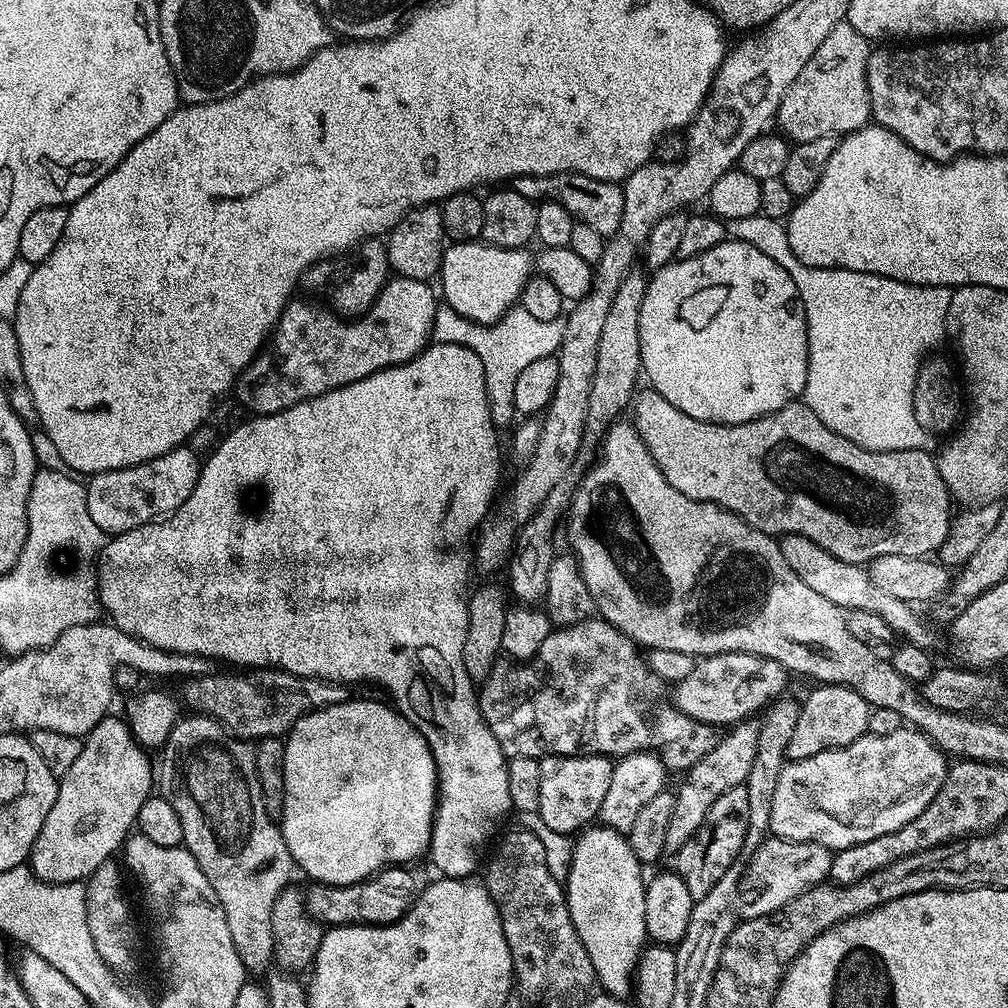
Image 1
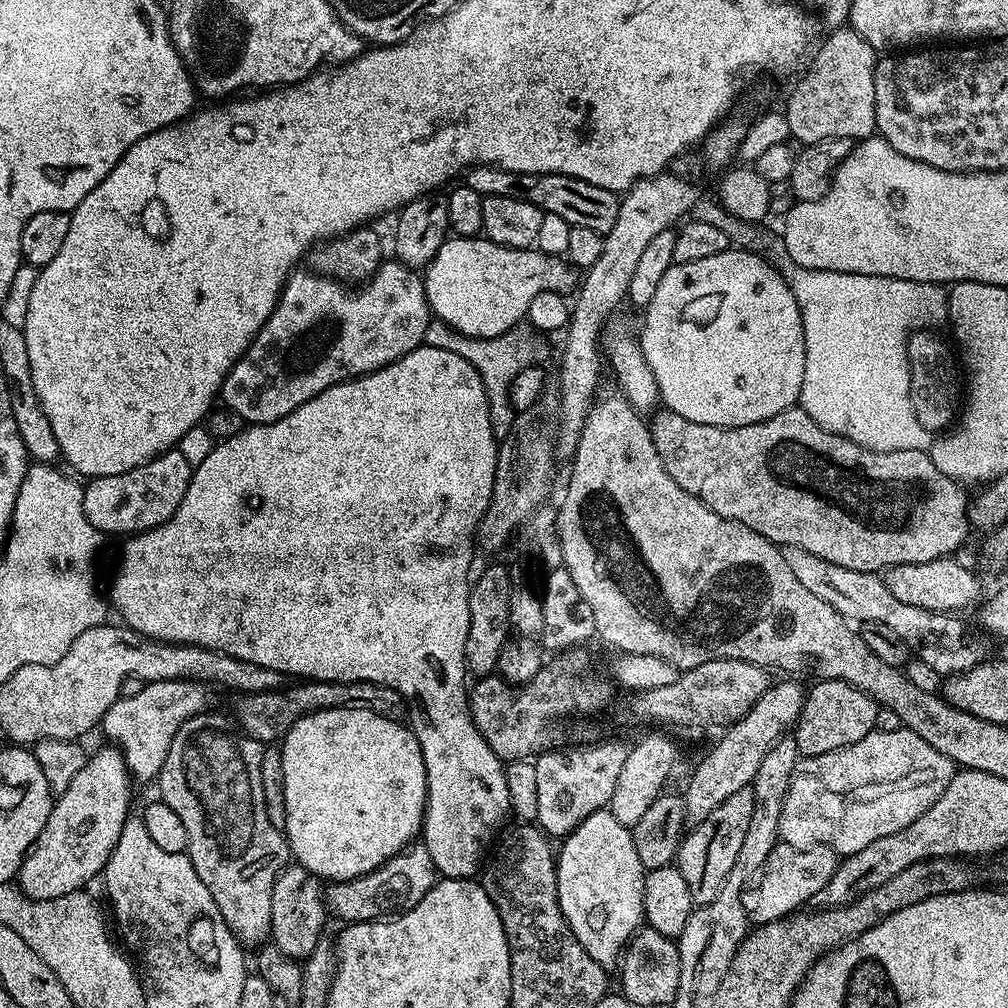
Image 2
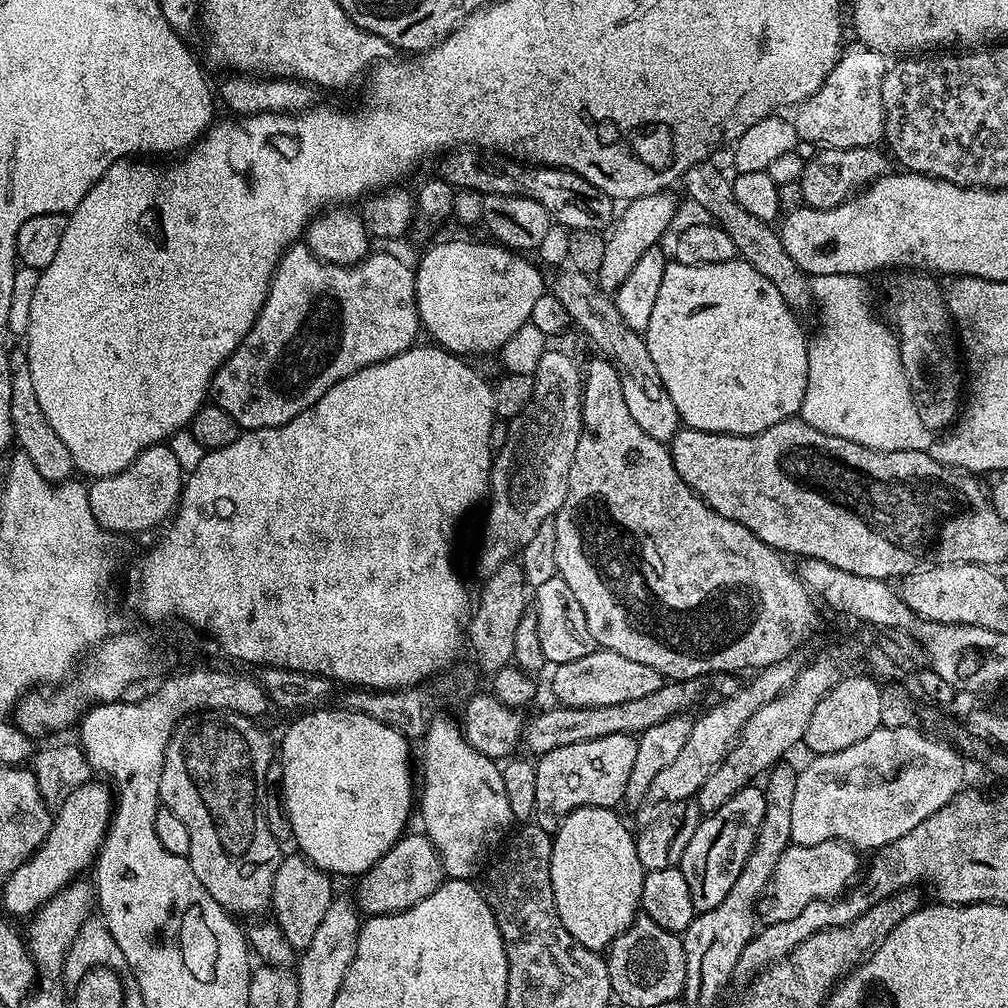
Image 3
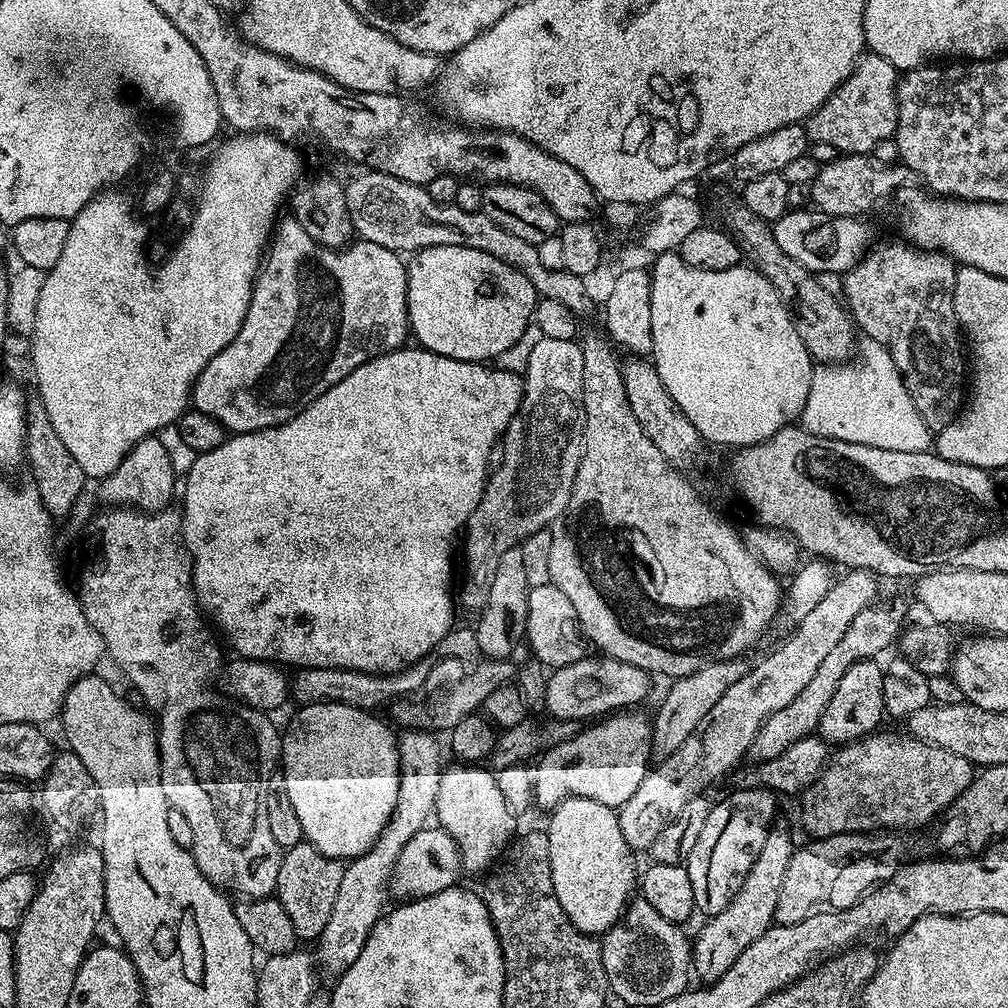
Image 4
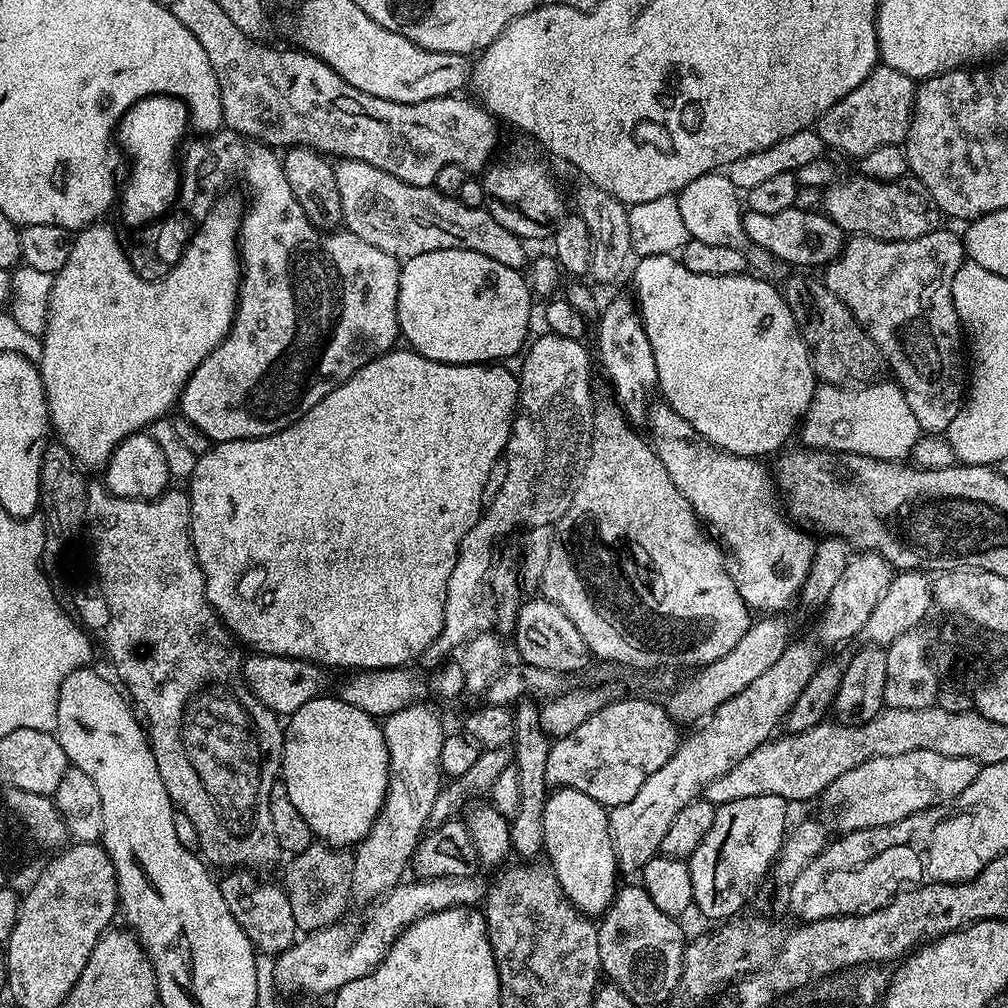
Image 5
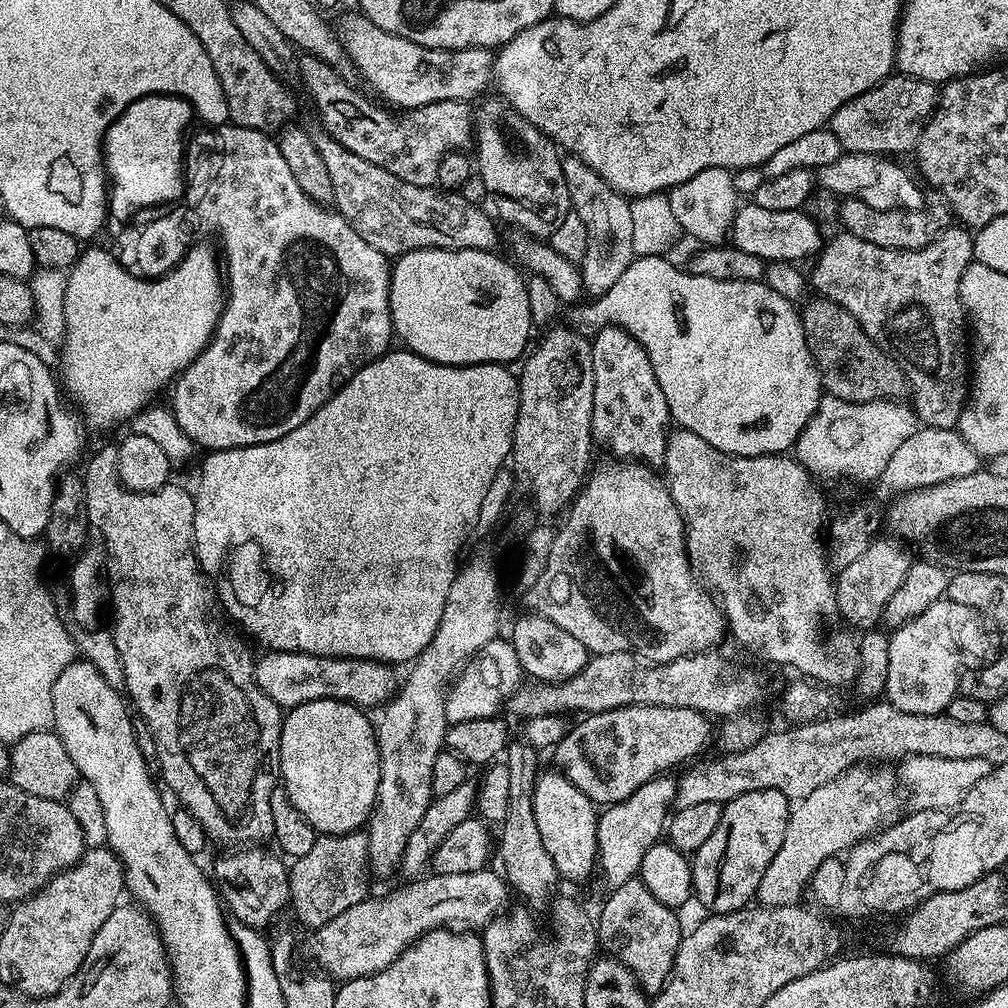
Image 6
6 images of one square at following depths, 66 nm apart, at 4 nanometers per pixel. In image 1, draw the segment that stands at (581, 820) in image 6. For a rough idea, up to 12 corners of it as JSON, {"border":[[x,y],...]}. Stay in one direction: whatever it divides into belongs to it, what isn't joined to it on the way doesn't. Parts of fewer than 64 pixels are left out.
{"border":[[625,833],[575,837],[562,884],[596,984],[633,991],[648,940]]}

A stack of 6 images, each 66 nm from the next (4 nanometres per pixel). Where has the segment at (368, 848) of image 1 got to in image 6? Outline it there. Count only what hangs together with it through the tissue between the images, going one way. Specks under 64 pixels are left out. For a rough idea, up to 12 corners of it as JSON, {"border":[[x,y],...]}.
{"border":[[347,700],[287,709],[280,775],[317,833],[363,829],[373,721]]}

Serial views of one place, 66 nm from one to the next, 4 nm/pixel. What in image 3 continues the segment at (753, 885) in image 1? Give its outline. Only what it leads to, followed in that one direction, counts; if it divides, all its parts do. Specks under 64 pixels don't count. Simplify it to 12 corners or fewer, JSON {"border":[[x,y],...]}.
{"border":[[841,840],[790,843],[774,866],[763,923],[839,897],[861,871]]}

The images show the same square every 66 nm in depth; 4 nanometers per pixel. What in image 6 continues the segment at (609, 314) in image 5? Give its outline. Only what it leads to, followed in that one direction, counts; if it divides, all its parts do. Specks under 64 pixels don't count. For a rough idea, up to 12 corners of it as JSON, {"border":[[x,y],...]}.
{"border":[[591,337],[592,439],[613,457],[664,463],[666,394],[641,344]]}

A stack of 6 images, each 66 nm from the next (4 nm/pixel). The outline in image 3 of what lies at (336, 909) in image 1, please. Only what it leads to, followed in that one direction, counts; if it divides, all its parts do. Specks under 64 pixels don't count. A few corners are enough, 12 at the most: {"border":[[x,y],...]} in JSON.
{"border":[[423,831],[401,836],[354,893],[365,917],[404,912],[444,883]]}

